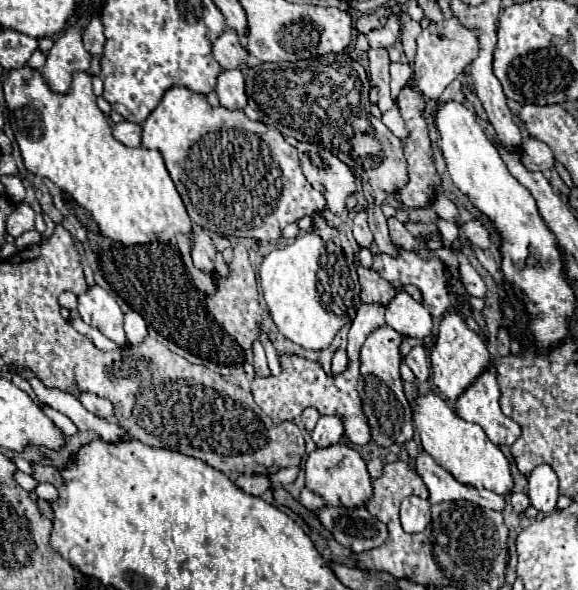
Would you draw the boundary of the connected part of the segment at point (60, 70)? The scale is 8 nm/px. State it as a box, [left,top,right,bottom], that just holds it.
[41,24,93,92]

